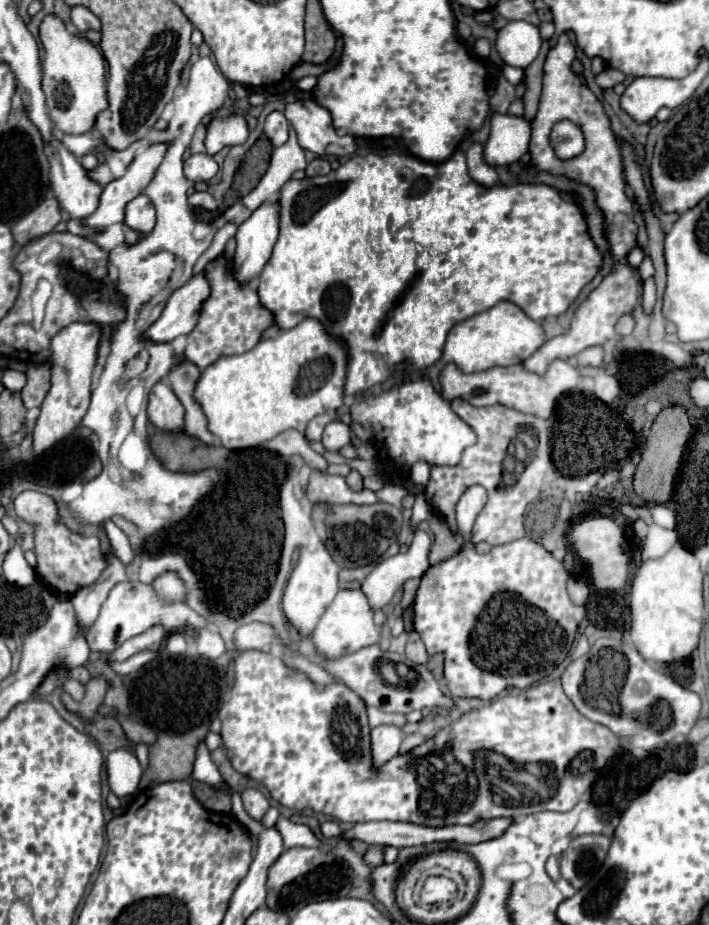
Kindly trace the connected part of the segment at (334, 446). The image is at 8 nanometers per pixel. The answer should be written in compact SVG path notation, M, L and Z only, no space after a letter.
M330 422L330 424L326 424L324 434L322 434L324 448L328 448L332 452L338 452L348 442L350 442L350 428L346 424L342 424L342 422Z

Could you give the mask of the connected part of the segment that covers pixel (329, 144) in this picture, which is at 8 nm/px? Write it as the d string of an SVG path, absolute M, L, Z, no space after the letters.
M296 100L286 104L284 116L296 130L298 142L304 150L316 156L350 156L356 150L352 136L336 134L330 112L316 100Z

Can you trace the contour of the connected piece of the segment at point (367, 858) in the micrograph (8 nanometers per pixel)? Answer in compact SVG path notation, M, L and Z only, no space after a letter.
M372 844L368 846L368 852L364 854L364 862L370 864L370 868L376 868L380 864L384 864L384 848L382 844Z

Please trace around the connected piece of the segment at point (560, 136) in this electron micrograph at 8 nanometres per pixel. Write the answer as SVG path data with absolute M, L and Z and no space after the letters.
M560 120L552 126L550 144L560 160L570 160L584 150L584 136L574 122Z

